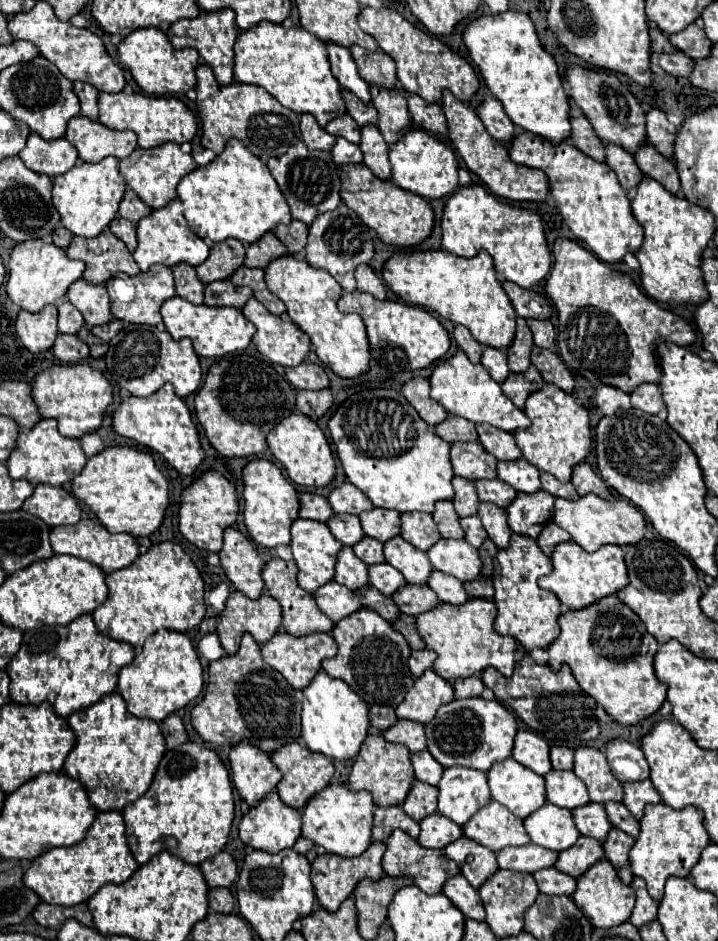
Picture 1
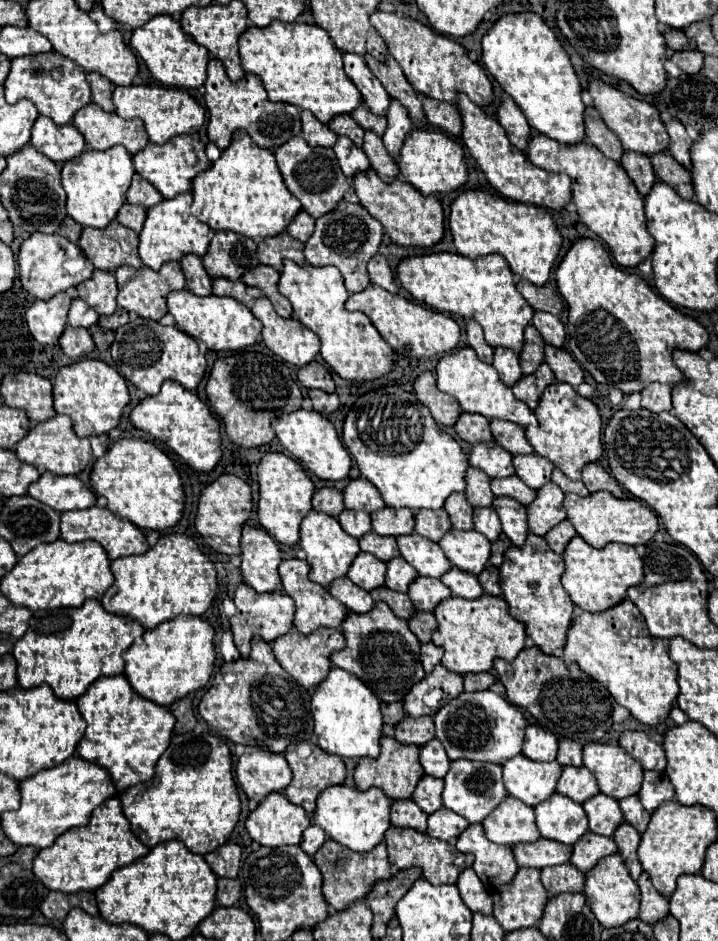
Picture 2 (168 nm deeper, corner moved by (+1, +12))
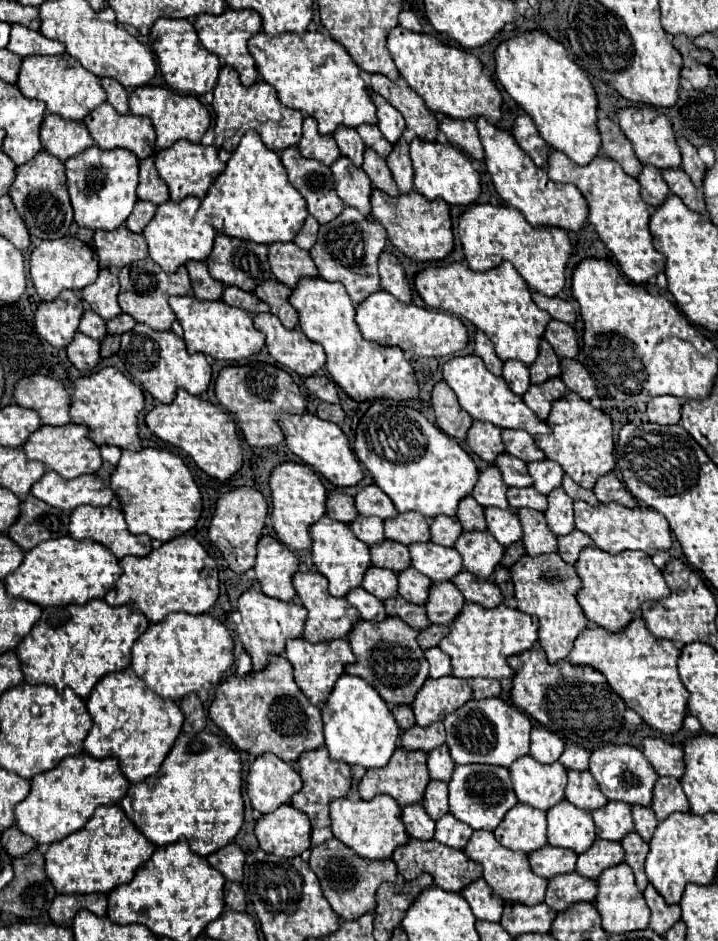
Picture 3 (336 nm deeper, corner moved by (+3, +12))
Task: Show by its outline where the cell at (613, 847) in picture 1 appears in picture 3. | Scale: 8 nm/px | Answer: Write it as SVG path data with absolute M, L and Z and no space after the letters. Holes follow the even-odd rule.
M636 832L628 834L628 836L622 840L622 848L624 848L624 852L626 852L624 862L634 870L638 890L644 892L646 886L648 886L648 878L646 878L646 874L644 874L644 860L646 860L650 848L648 848L648 844L646 844Z

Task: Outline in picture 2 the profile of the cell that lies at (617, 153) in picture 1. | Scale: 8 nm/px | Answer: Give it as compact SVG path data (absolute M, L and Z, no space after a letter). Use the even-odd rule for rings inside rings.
M624 150L622 158L620 158L622 168L626 170L626 174L630 176L630 180L634 182L634 186L638 188L638 192L642 196L646 196L652 188L652 184L656 182L656 174L654 168L650 164L650 158L632 150Z

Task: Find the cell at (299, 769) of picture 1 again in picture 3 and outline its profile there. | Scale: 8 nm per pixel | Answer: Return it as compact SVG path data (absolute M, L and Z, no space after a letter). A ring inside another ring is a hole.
M318 748L318 750L310 750L310 752L304 752L298 762L300 766L300 776L304 780L304 786L300 792L294 794L294 800L292 800L292 806L300 812L304 812L312 826L314 828L322 828L322 826L330 826L330 802L336 800L336 798L346 798L350 786L352 786L352 778L350 778L350 766L348 764L342 764L342 762L336 762L336 760L330 760L326 748Z

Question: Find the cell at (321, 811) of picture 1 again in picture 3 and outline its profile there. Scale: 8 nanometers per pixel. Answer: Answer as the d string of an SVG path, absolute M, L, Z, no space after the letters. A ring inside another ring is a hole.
M380 794L370 802L364 802L364 800L352 802L348 798L332 800L330 818L332 818L334 836L346 846L350 846L358 856L368 860L390 860L394 850L398 846L408 844L410 840L402 822L402 808L386 794Z

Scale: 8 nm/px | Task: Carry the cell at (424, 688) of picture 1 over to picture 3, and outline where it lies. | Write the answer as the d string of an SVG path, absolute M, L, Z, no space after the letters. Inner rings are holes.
M456 676L446 678L428 678L426 684L418 690L412 710L418 726L430 726L438 720L444 720L448 714L458 710L462 704L472 700L472 688L468 680L458 680Z

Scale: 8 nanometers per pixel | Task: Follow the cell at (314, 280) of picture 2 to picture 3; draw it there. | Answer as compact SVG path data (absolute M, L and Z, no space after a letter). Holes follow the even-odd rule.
M314 278L314 280L300 280L298 288L292 290L290 296L290 304L296 308L298 316L300 316L300 330L312 340L324 346L326 356L328 356L328 372L332 376L332 380L356 402L368 402L368 400L376 400L376 398L390 398L396 402L412 402L420 398L420 388L418 388L418 380L416 380L416 372L410 364L410 360L406 360L404 352L396 346L378 346L374 342L368 342L362 338L358 324L354 320L356 316L356 306L350 300L348 292L342 288L342 284L334 284L334 282L326 282L322 278Z

